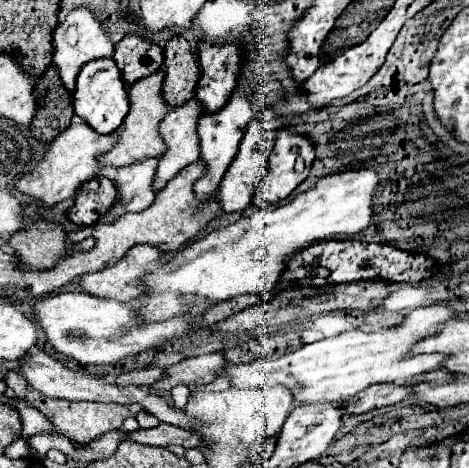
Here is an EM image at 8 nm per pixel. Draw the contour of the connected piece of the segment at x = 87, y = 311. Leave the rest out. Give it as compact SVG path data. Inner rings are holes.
M63 292L63 294L55 294L55 296L49 296L49 298L43 298L39 302L33 304L33 316L35 320L39 322L39 326L45 330L45 336L47 336L47 342L61 354L77 360L79 364L113 364L113 362L119 362L121 358L129 356L129 354L139 354L139 352L145 352L149 348L155 348L159 342L165 342L165 340L173 340L185 332L191 330L189 326L189 320L203 314L209 304L197 296L191 296L189 298L189 304L191 304L191 310L185 314L185 316L177 316L173 320L167 320L167 322L159 322L159 324L139 324L137 322L137 310L135 310L135 302L117 302L117 300L109 300L109 298L95 298L95 296L89 296L85 292ZM123 326L129 326L129 332L123 332Z

